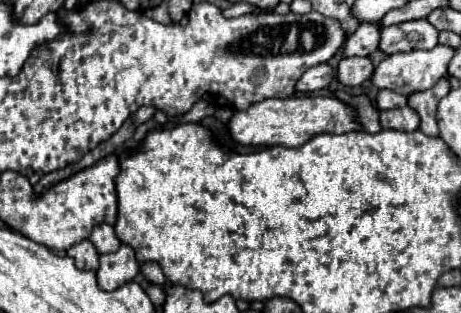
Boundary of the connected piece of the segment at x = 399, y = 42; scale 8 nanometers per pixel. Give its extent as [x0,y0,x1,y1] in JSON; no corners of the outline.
[379,20,439,54]

